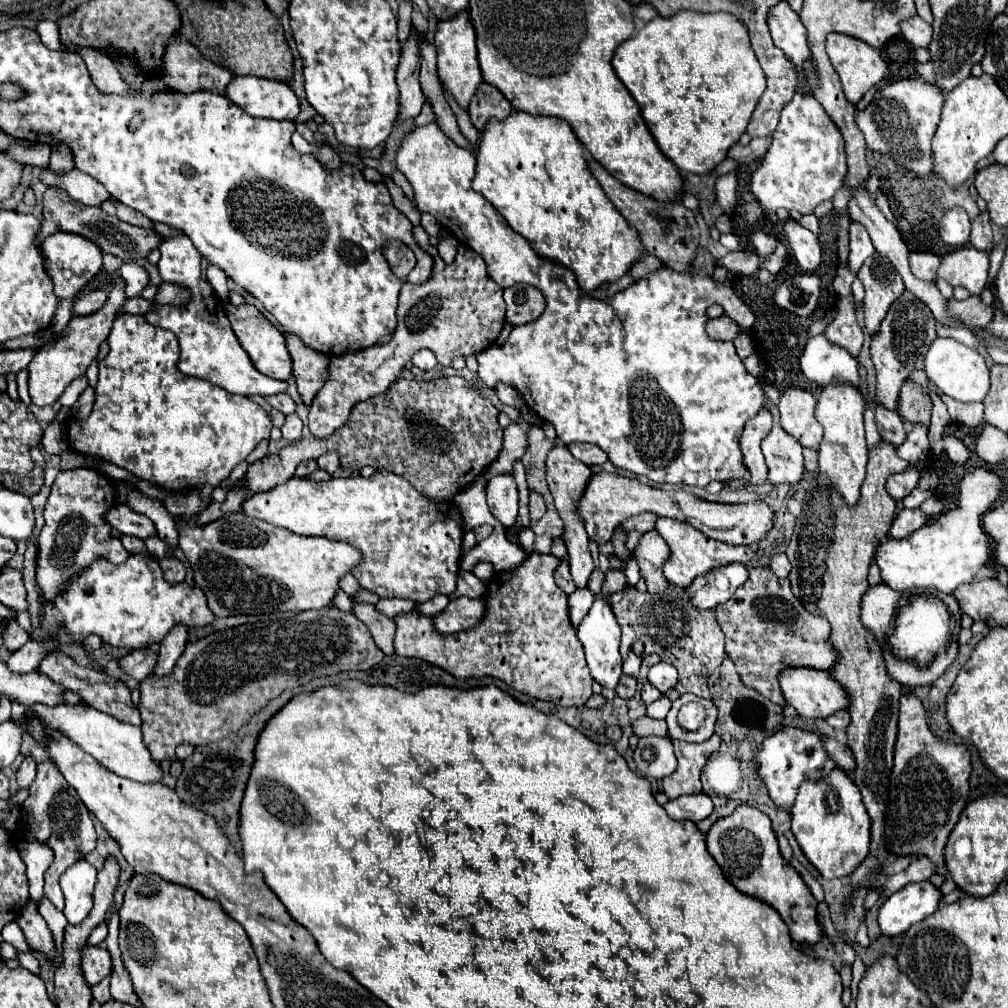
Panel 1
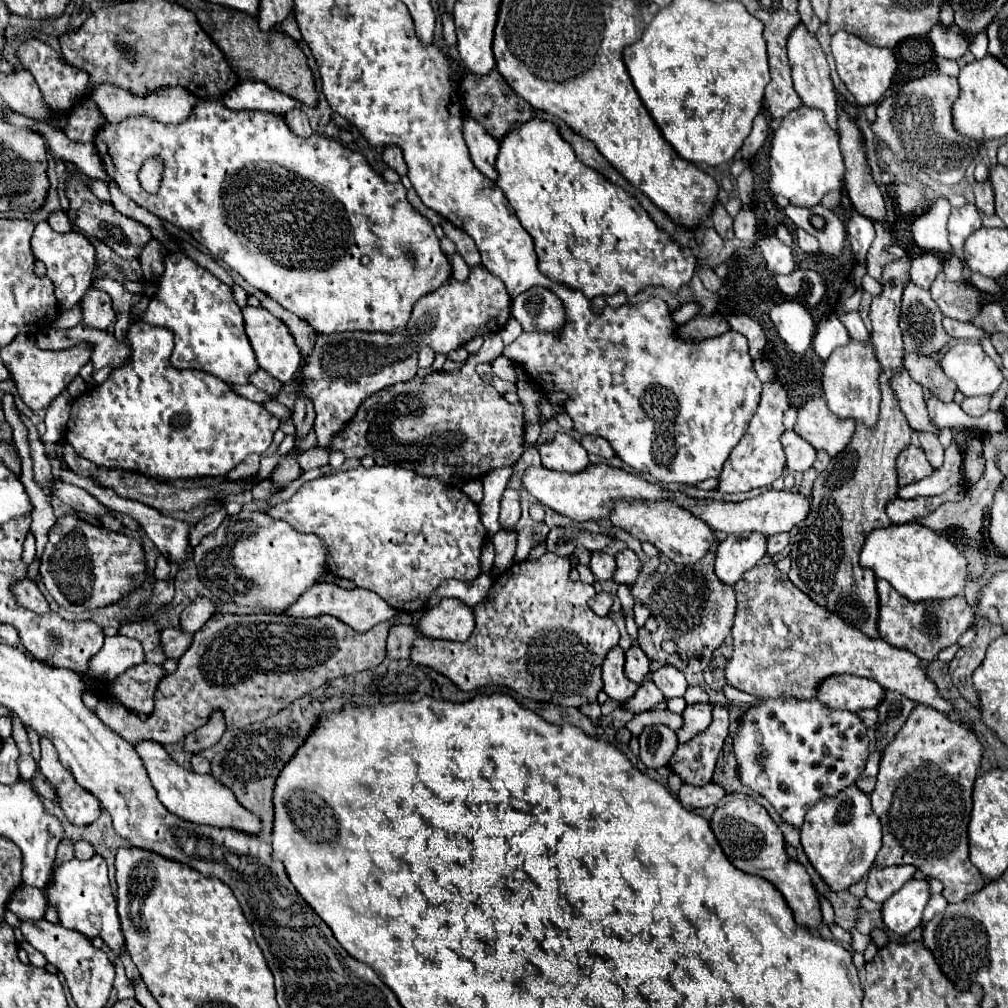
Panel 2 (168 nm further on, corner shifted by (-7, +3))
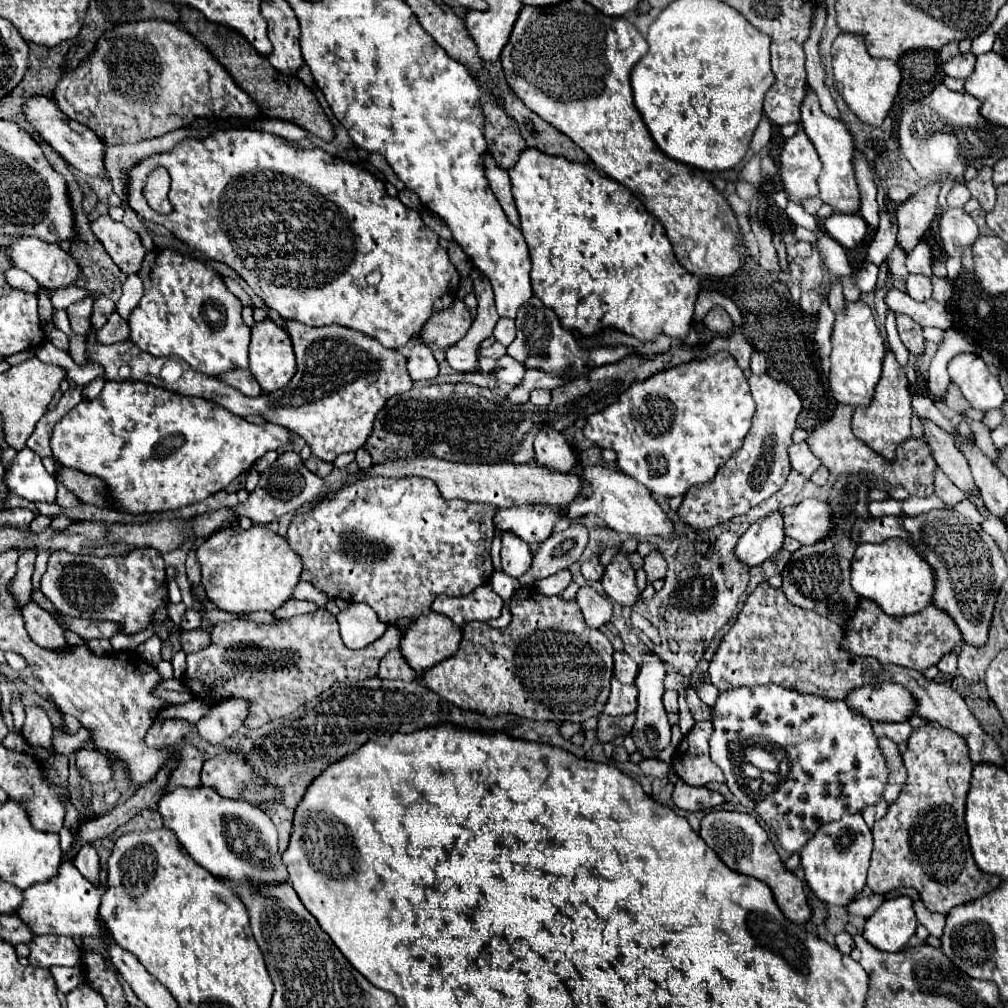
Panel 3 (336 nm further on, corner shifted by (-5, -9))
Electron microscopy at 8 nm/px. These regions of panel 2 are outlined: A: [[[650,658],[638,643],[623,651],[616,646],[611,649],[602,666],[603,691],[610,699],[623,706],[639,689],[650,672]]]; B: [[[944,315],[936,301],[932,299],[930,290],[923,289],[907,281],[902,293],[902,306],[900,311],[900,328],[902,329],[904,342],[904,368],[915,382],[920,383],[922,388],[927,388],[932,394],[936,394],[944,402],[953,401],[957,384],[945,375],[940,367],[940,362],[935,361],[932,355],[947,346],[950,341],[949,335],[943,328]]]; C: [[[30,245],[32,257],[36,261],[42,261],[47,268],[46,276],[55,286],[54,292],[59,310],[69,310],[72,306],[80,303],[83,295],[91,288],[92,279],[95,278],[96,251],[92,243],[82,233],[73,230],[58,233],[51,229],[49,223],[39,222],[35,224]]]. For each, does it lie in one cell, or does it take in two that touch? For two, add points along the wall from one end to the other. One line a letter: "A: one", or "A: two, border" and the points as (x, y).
A: two, border (624, 651), (623, 672), (630, 680), (638, 684)
B: two, border (905, 355), (909, 351), (918, 351), (931, 356)
C: one

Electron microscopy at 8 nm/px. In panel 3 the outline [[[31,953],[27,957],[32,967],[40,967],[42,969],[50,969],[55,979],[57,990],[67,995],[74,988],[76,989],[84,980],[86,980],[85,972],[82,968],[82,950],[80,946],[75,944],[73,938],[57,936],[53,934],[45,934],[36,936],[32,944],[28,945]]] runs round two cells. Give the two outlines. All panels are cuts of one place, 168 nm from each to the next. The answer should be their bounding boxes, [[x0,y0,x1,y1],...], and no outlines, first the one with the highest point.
[[27,934,83,967],[49,966,85,995]]

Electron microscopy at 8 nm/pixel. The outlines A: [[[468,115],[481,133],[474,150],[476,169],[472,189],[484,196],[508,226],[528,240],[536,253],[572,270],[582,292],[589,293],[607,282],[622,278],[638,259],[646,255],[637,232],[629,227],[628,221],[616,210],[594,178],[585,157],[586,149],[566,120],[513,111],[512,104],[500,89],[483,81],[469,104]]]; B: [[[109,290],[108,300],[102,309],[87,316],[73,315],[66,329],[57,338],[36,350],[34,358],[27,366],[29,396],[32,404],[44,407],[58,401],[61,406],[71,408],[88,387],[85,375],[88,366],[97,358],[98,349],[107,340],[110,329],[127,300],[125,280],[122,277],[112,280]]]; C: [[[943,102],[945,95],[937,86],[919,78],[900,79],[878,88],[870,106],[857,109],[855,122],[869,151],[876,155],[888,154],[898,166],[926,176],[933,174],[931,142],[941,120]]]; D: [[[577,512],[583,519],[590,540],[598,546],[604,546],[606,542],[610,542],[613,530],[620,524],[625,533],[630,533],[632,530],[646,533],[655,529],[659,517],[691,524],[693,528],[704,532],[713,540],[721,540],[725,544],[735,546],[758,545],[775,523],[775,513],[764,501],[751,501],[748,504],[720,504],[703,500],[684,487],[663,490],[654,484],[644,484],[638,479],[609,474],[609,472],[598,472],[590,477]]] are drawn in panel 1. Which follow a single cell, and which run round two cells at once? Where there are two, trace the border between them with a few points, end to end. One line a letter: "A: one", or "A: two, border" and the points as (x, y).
A: two, border (513, 111), (501, 119), (491, 117), (483, 126), (481, 132)
B: two, border (85, 375), (76, 377), (63, 390), (58, 400)
C: one
D: two, border (658, 517), (652, 511), (644, 511), (627, 517), (621, 523)

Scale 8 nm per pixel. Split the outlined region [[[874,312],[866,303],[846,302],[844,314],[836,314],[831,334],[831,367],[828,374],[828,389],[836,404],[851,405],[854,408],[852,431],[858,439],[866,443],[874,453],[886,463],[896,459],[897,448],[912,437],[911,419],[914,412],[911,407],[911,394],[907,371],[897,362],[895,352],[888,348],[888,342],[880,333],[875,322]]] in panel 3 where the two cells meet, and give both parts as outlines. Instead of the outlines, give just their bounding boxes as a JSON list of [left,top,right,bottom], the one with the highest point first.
[[828,302,888,408],[852,350,914,463]]

